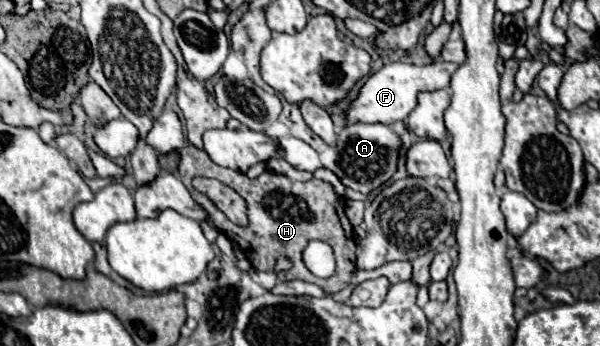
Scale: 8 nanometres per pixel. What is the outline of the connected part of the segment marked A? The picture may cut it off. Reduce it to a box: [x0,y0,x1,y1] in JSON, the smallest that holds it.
[336,124,402,194]

